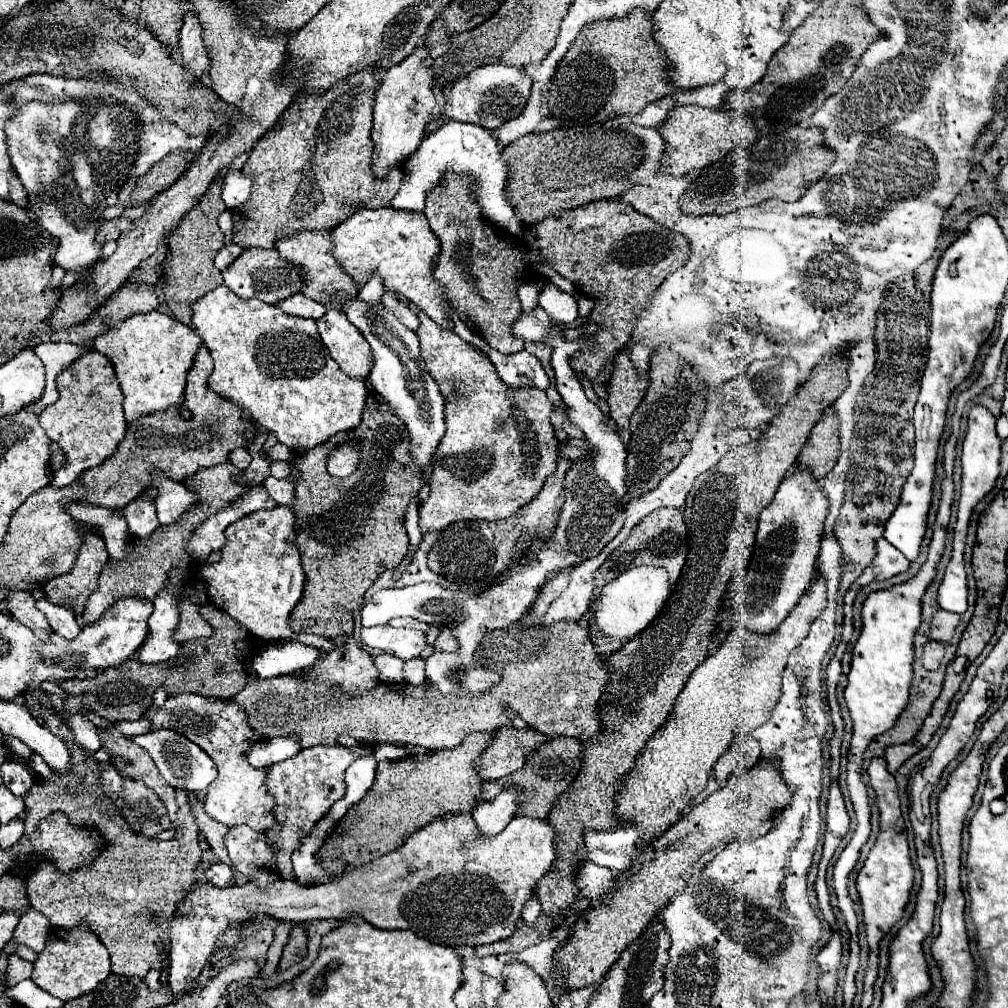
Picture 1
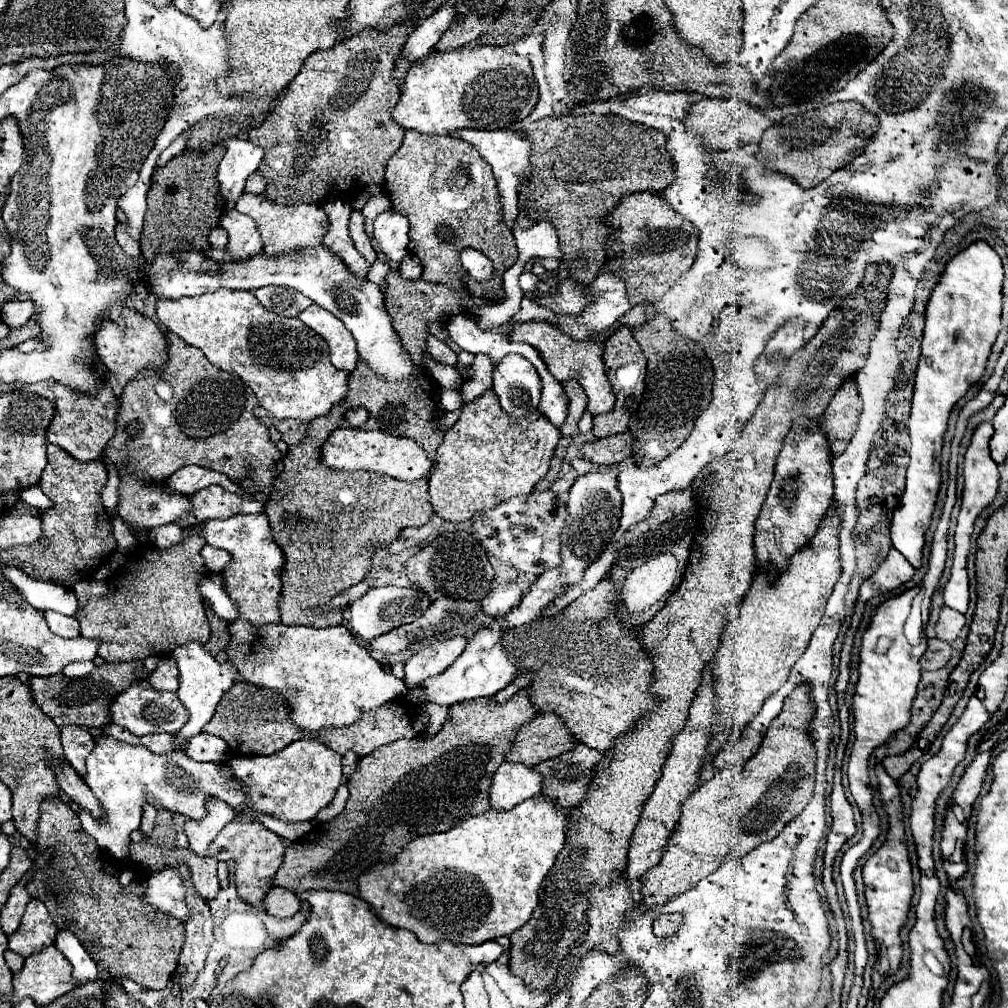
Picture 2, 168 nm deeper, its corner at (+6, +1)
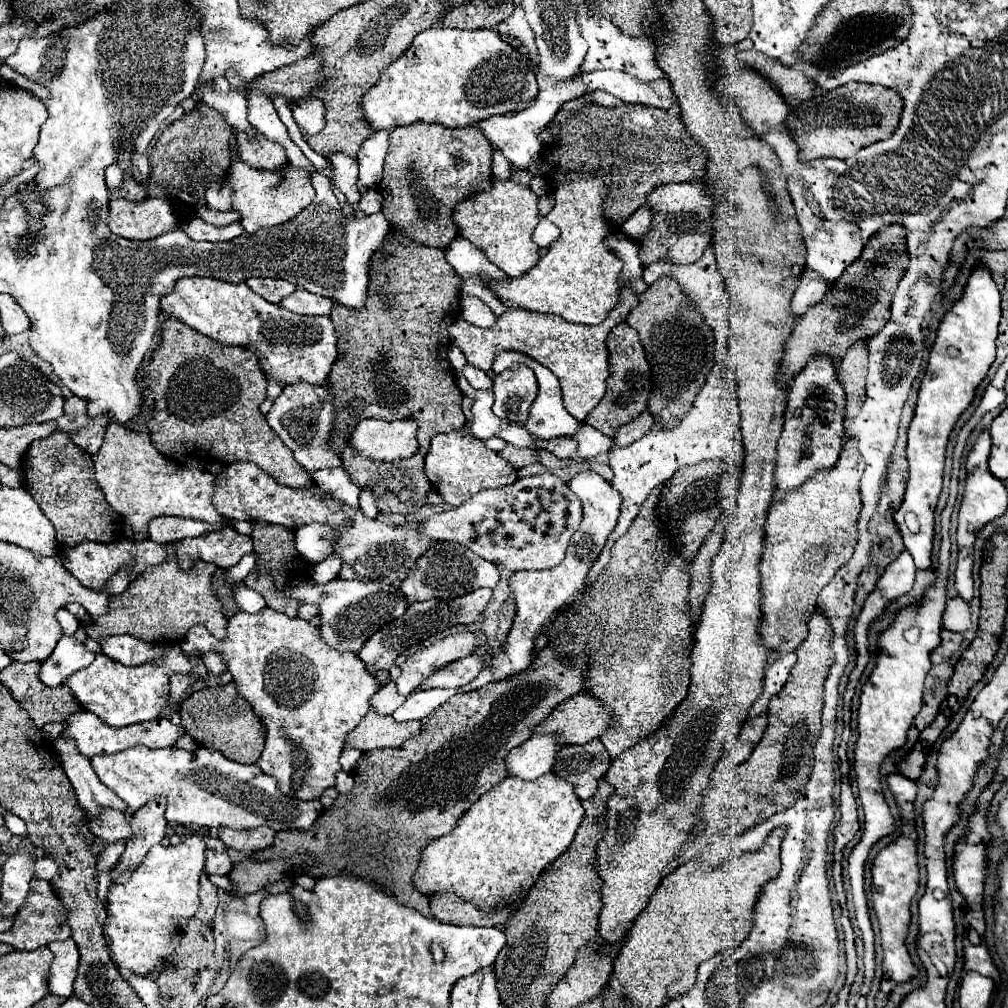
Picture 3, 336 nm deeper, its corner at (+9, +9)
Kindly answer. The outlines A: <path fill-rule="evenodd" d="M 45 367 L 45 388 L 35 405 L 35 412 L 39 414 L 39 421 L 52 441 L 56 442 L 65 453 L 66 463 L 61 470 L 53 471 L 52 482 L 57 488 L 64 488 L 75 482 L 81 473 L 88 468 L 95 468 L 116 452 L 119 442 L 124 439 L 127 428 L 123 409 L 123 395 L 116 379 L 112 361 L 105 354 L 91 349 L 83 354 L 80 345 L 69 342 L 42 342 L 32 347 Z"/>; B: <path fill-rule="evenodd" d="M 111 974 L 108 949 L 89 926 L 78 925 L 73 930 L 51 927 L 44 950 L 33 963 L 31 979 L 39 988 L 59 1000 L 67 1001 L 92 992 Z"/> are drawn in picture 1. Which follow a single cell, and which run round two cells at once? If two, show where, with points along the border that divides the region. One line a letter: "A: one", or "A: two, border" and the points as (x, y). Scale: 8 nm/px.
A: two, border (83, 355), (74, 359), (55, 378), (57, 397), (39, 414)
B: one

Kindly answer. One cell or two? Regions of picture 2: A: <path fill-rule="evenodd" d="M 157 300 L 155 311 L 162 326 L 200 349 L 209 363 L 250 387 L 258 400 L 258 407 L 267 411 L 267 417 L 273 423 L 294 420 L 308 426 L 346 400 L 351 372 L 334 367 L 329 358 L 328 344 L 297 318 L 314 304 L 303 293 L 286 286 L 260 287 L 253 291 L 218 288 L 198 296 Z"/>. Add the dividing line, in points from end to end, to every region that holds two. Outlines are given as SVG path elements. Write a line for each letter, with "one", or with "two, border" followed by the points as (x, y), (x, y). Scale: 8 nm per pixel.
A: two, border (253, 291), (253, 295), (268, 310), (275, 312), (279, 316), (296, 318)

